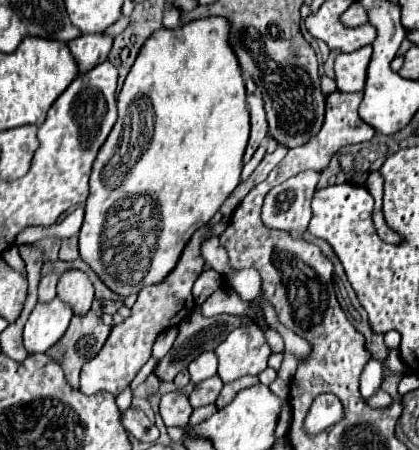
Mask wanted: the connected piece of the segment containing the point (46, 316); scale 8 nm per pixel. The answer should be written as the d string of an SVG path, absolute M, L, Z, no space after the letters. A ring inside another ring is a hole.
M55 297L49 303L37 301L25 325L25 333L23 333L25 349L31 355L45 353L51 345L55 345L63 337L71 317L73 317L71 305L61 301L59 297Z

